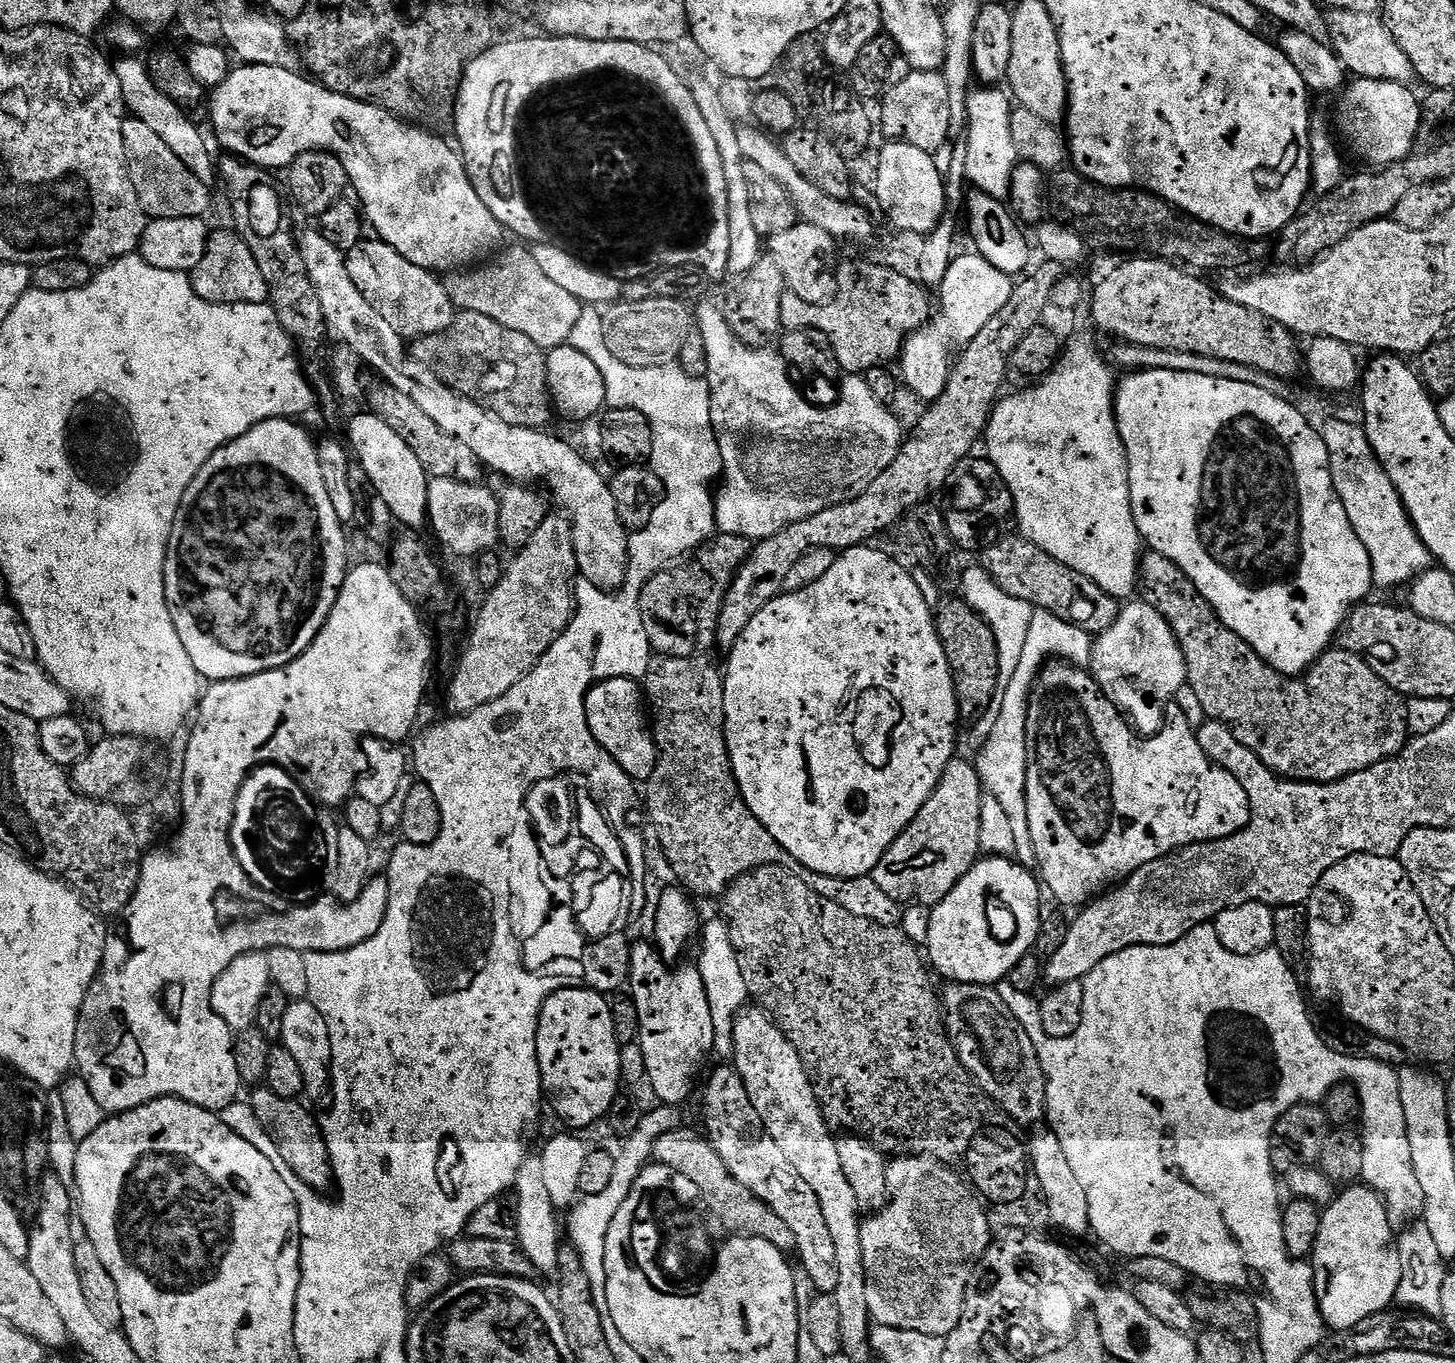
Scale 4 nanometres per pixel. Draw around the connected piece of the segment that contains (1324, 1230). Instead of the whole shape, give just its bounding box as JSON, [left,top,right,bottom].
[1310,1187,1402,1334]

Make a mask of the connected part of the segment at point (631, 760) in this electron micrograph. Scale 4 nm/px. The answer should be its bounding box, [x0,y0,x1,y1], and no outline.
[582,678,658,778]

